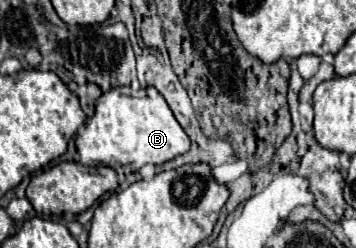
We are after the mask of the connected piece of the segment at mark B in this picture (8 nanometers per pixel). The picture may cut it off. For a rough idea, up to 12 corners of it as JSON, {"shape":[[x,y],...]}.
{"shape":[[156,88],[100,96],[84,166],[164,164],[190,138]]}

